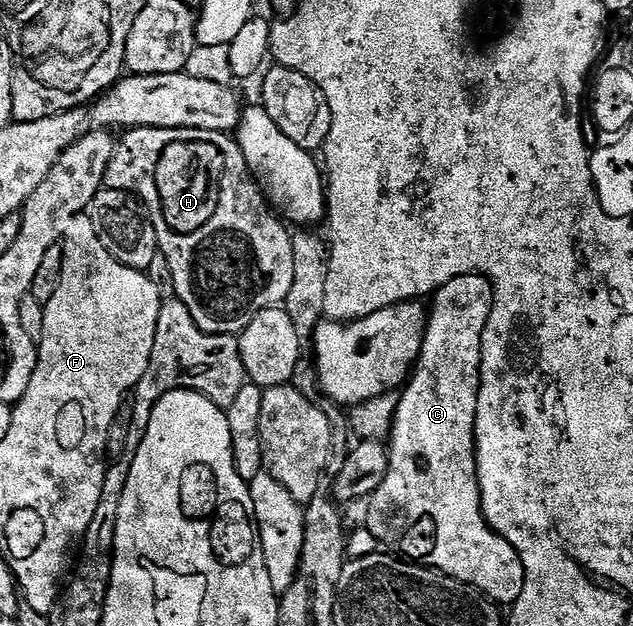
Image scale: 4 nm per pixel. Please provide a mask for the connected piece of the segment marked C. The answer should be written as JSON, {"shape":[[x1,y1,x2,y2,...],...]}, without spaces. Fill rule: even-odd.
{"shape":[[479,274,459,276,450,282,446,282,446,286,436,289,431,300,432,304,430,303,428,308,428,325,422,342,420,357,416,360,416,367,412,369,412,375,408,377,402,391,399,393,400,401,396,407,396,417,392,423,392,434,388,444,386,478,382,482,382,486,378,486,378,490,374,490,367,501,367,504,369,504,366,526,370,530,370,534,374,534,377,545,383,546,389,553,414,564,423,564,426,568,435,568,443,576,449,576,463,584,469,584,469,586,477,588,483,596,487,596,489,600,497,605,511,606,516,603,517,598,522,594,522,586,524,585,522,558,518,558,514,546,510,546,510,542,506,542,506,538,498,535,486,522,484,511,480,505,480,483,476,473,476,411,480,401,482,342,484,341,484,331,488,325,488,319,492,316,492,283]]}

